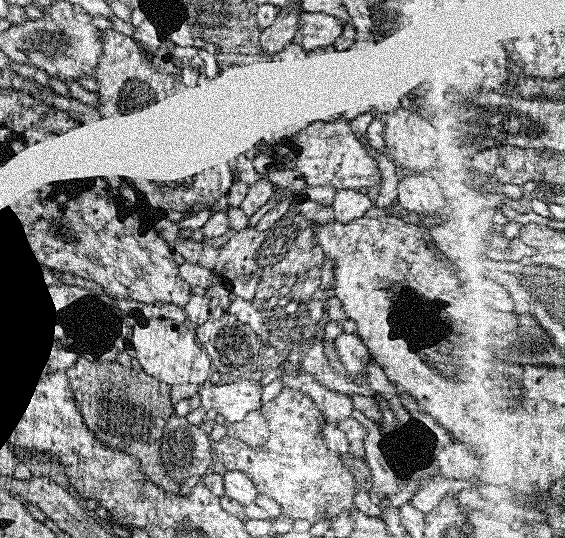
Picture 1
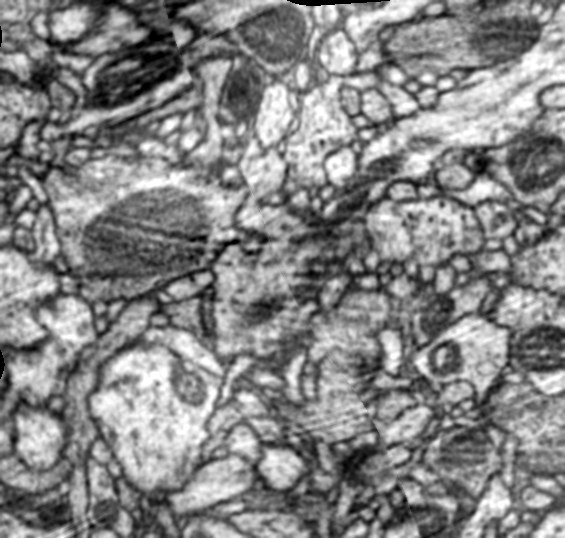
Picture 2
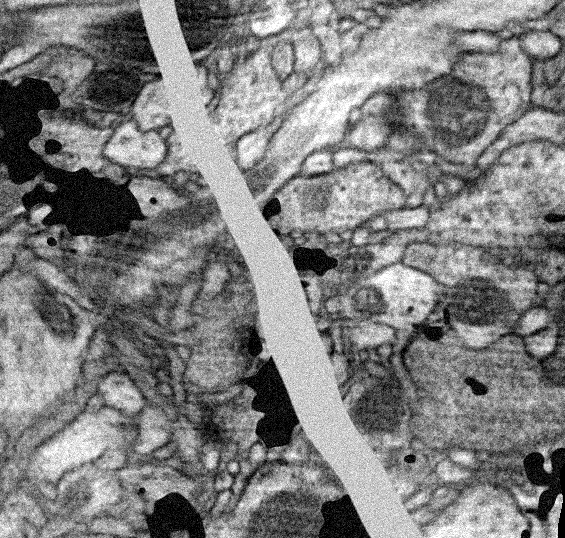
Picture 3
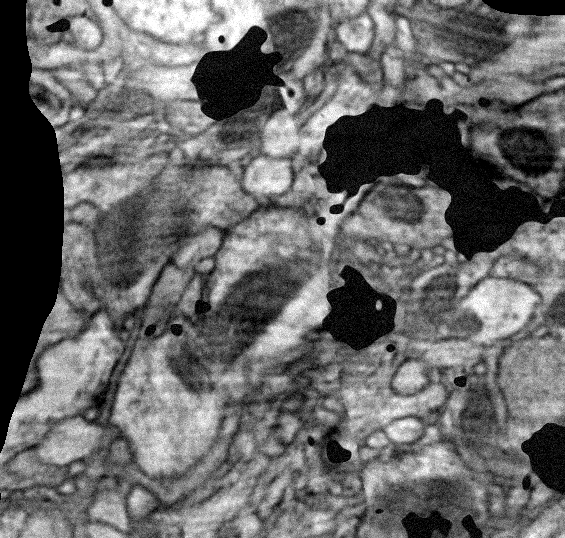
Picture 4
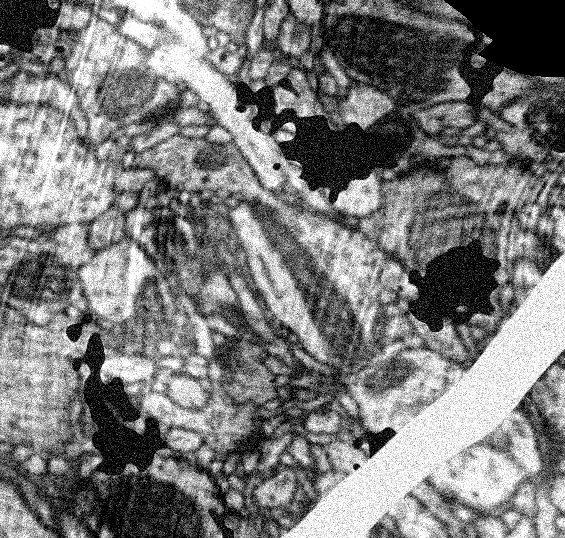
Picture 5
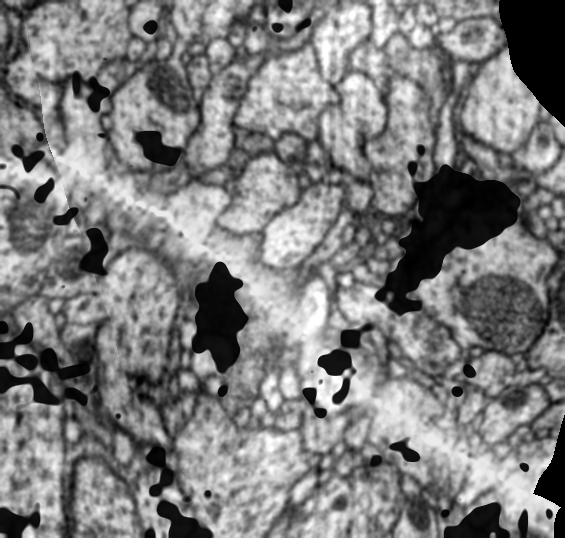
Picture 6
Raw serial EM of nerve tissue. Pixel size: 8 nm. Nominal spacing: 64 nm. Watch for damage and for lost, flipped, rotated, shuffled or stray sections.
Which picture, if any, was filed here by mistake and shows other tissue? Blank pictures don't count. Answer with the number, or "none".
6

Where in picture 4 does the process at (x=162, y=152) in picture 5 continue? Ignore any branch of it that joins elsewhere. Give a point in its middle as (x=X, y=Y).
(x=397, y=212)

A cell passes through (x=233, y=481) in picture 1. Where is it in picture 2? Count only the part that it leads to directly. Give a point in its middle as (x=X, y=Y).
(x=397, y=455)

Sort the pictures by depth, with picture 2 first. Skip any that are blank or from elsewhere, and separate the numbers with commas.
2, 3, 5, 4, 1

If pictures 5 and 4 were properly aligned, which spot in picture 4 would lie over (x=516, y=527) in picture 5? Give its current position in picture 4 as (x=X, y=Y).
(x=119, y=486)

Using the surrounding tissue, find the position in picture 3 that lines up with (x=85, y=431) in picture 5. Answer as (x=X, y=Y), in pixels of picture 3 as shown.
(x=394, y=421)

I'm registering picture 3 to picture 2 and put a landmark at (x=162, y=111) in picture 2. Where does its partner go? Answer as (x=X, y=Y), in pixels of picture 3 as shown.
(x=22, y=71)

